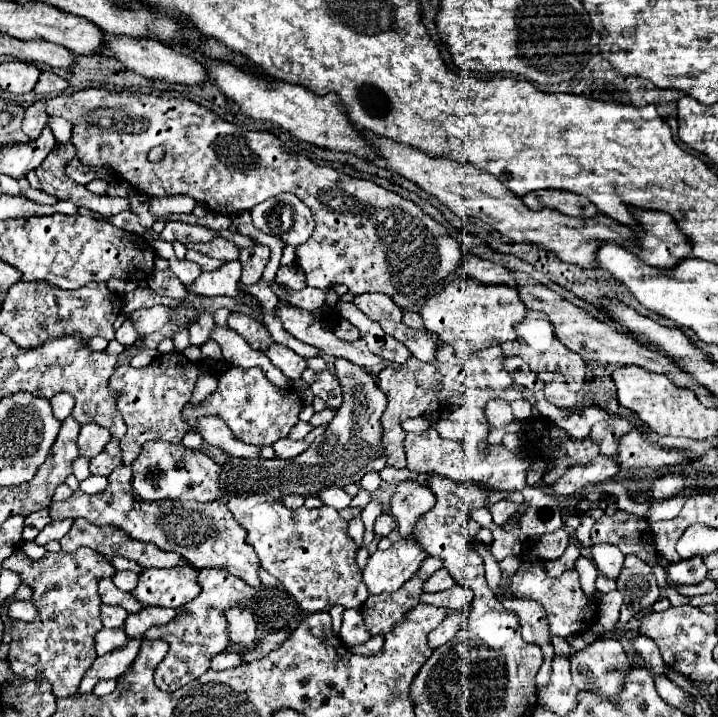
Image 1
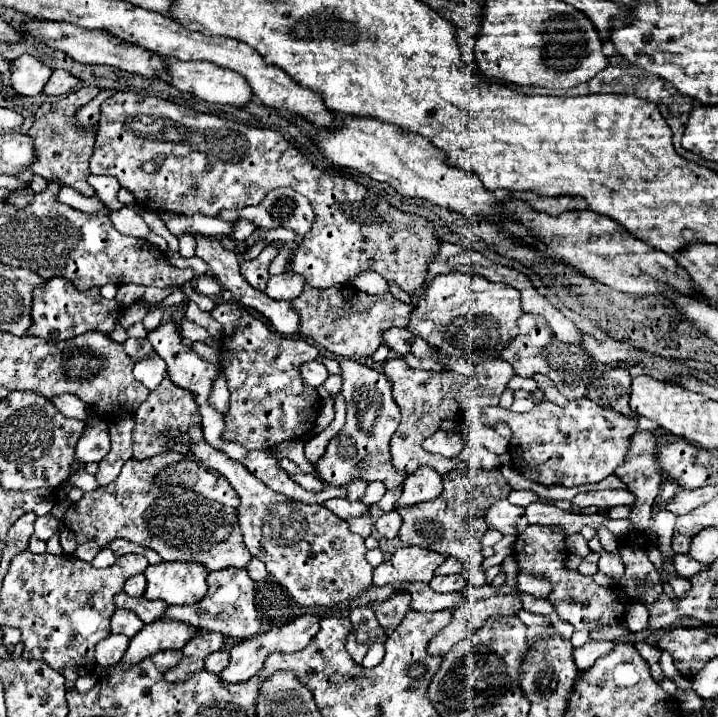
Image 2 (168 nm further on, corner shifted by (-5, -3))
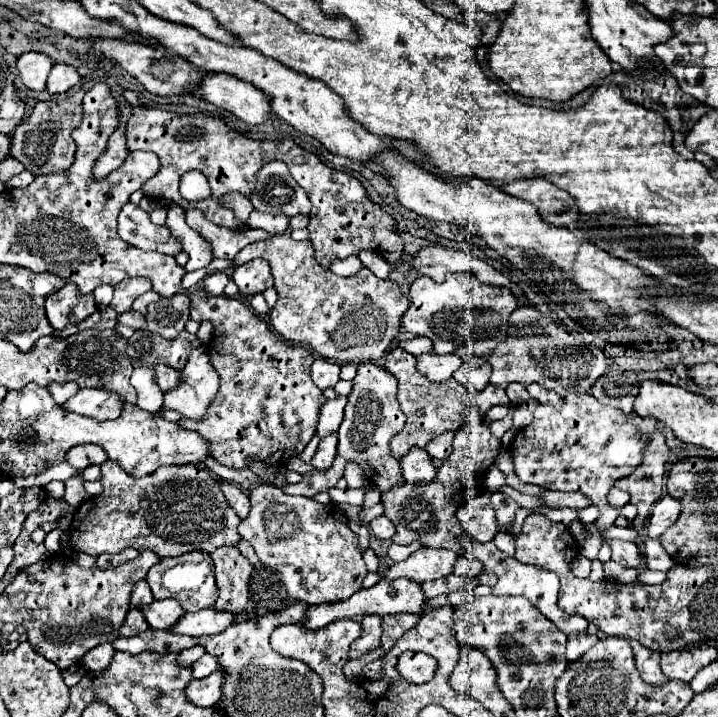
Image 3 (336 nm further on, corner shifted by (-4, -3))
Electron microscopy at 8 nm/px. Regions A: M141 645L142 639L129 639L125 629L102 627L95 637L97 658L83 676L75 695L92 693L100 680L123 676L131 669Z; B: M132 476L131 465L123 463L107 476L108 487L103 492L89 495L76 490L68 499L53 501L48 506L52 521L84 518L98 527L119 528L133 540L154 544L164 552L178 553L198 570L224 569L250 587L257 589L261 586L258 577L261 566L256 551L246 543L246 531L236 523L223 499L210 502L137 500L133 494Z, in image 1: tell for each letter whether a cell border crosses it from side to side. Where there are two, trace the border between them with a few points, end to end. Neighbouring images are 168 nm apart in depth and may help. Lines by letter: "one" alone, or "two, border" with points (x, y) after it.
A: two, border (129, 639), (116, 650), (97, 656)
B: one

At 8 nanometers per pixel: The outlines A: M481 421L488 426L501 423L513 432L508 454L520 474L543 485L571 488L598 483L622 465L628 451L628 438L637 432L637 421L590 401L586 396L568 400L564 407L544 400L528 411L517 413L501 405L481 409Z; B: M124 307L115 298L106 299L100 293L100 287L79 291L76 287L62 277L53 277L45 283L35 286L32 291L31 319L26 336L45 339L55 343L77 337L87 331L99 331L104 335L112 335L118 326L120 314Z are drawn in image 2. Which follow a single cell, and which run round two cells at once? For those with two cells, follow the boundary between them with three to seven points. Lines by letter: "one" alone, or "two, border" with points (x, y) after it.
A: one
B: one

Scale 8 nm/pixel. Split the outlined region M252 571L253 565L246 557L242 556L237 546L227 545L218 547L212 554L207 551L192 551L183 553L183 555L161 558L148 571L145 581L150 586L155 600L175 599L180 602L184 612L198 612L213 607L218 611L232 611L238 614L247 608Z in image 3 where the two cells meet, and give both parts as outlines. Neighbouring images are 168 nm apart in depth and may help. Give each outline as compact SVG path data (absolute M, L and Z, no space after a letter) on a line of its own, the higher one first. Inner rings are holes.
M220 546L211 554L218 599L213 609L238 614L247 608L253 565L237 546Z
M192 551L174 557L161 558L150 571L146 580L155 600L175 599L184 612L198 612L214 606L218 599L218 587L211 554Z

